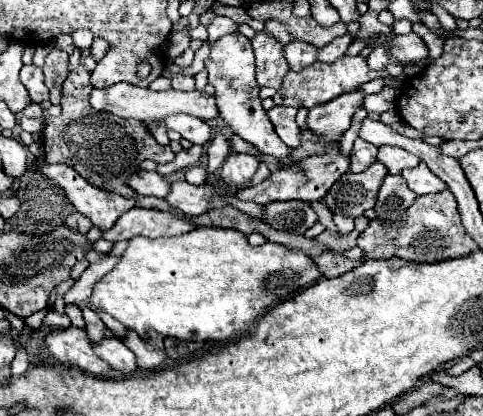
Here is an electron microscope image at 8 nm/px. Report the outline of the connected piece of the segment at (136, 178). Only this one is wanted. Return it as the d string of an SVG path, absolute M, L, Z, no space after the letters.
M138 169L128 179L128 187L138 195L154 195L154 197L166 197L168 195L168 181L164 177L160 177L156 171Z

